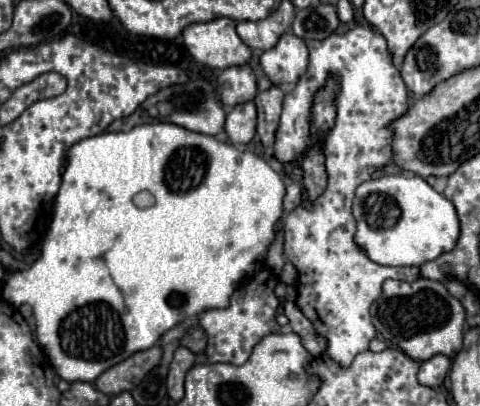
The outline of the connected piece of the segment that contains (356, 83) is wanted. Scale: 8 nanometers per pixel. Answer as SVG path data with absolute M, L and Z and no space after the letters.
M355 27L343 35L331 33L321 41L309 41L307 47L307 75L285 95L279 129L275 133L273 155L279 161L295 159L311 143L309 113L313 93L325 83L329 73L341 77L341 91L337 95L335 127L325 137L327 189L309 209L293 209L285 217L285 257L299 271L297 305L307 317L311 317L309 307L313 307L321 321L313 325L317 333L329 341L325 355L343 367L349 367L355 355L369 349L369 341L375 337L369 307L381 295L383 281L413 281L419 277L417 267L383 267L367 259L367 255L353 243L355 219L351 215L357 185L391 161L391 131L387 125L407 111L407 87L399 69L391 63L385 37L371 27Z

